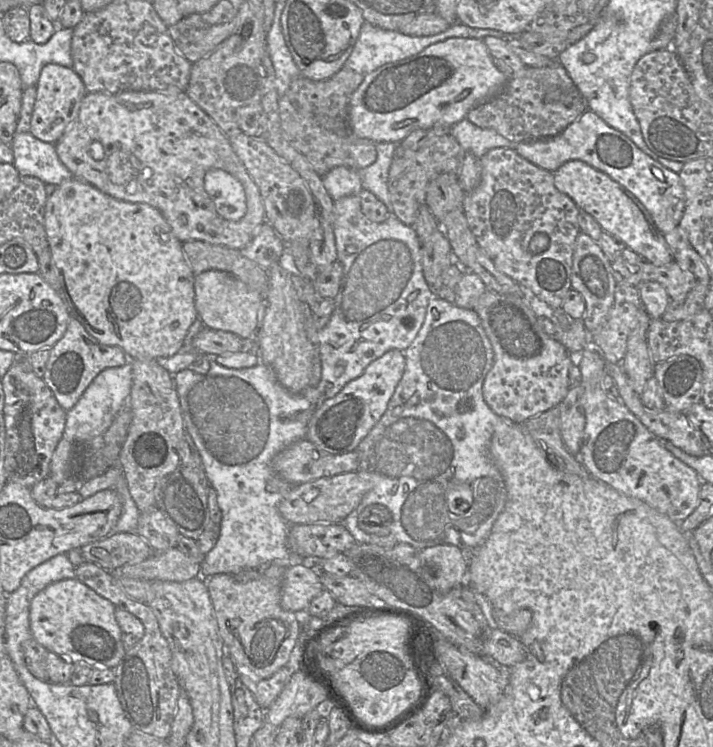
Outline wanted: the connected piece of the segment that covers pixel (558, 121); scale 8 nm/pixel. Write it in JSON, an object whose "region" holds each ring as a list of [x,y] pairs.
{"region":[[[556,62],[544,67],[525,66],[517,75],[508,79],[498,95],[469,110],[466,119],[481,128],[494,129],[508,140],[518,143],[556,136],[577,120],[586,109],[586,102],[567,71]]]}

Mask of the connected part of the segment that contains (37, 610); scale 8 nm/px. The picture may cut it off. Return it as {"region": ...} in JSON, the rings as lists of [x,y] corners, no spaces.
{"region":[[[77,578],[64,579],[40,591],[30,605],[30,630],[32,638],[49,652],[65,656],[74,665],[85,663],[93,669],[115,669],[125,654],[121,629],[115,618],[116,607]]]}

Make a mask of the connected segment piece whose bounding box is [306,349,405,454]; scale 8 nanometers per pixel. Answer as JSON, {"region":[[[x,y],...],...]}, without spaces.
{"region":[[[398,349],[389,350],[372,361],[359,377],[348,382],[313,413],[308,423],[306,438],[318,449],[332,454],[356,450],[386,411],[404,370],[405,355]]]}

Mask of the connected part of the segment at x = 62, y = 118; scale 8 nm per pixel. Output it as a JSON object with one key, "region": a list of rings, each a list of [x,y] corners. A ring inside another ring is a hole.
{"region":[[[52,63],[42,68],[35,89],[36,96],[29,132],[43,142],[55,144],[77,116],[82,99],[88,91],[72,67]]]}

